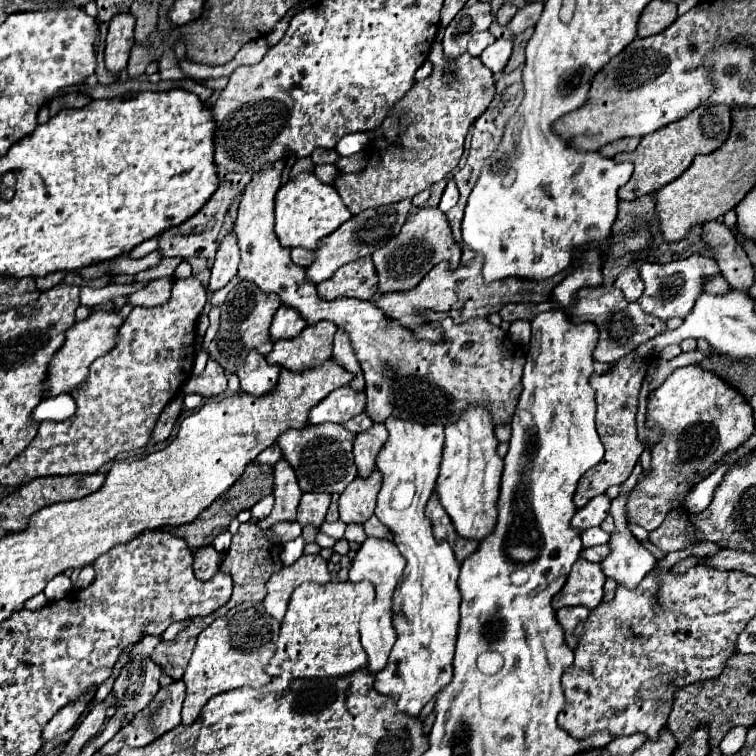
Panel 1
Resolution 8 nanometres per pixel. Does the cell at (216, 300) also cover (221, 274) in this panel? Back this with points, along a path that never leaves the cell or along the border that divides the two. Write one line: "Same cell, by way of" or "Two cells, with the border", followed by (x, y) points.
Two cells, with the border (213, 292), (216, 292), (217, 290), (224, 288), (238, 274)

